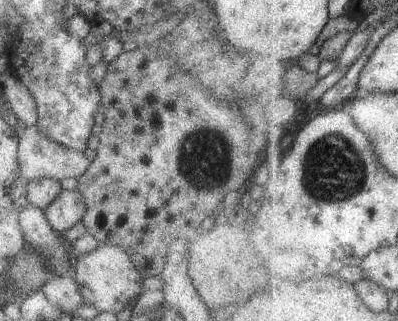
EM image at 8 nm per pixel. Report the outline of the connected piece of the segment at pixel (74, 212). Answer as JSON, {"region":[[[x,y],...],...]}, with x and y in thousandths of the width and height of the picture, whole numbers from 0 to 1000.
{"region":[[[156,589],[121,642],[108,648],[121,698],[148,732],[206,685],[214,657],[214,629],[204,604],[188,592]]]}

